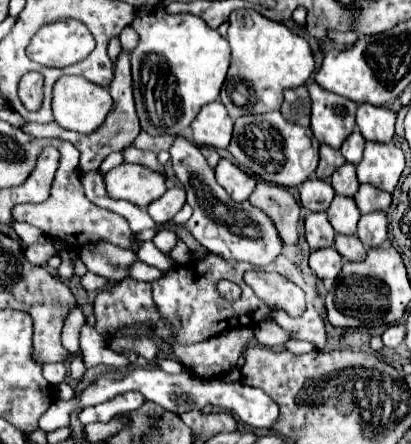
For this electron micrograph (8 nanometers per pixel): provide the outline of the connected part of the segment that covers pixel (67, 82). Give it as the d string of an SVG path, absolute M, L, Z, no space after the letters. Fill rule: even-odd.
M61 76L59 82L53 88L53 116L55 116L55 122L61 128L73 130L73 132L79 132L79 134L95 132L103 124L105 116L109 114L111 104L113 104L113 100L111 100L107 88L91 84L83 78L79 78L79 76Z

